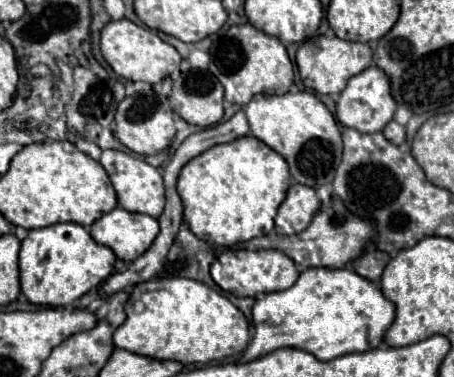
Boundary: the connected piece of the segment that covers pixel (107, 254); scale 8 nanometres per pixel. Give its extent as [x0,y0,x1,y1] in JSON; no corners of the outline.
[19,222,115,306]

